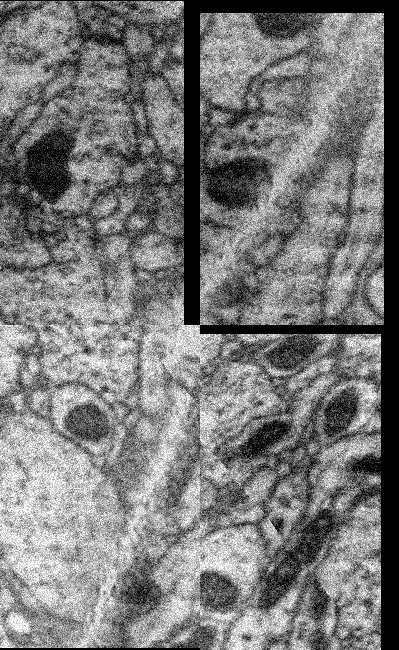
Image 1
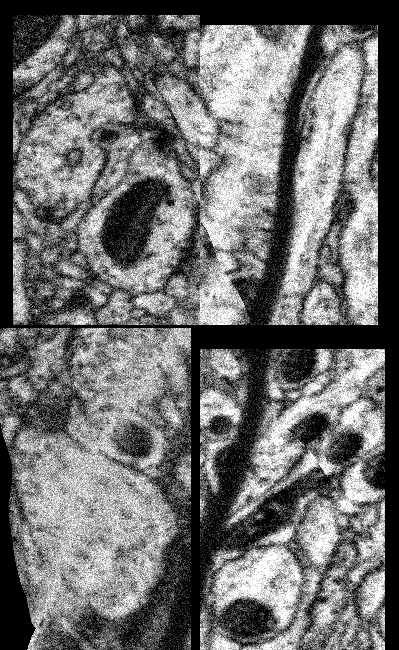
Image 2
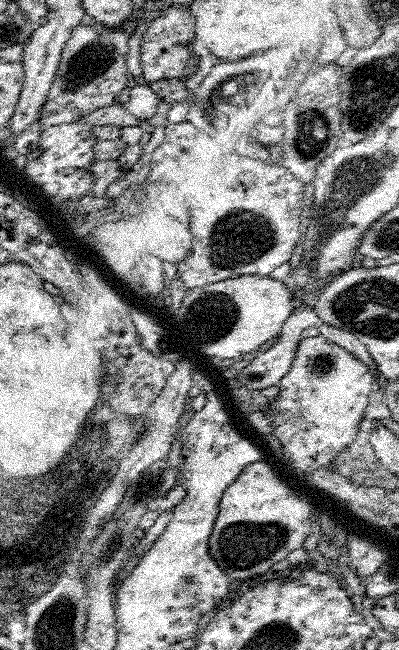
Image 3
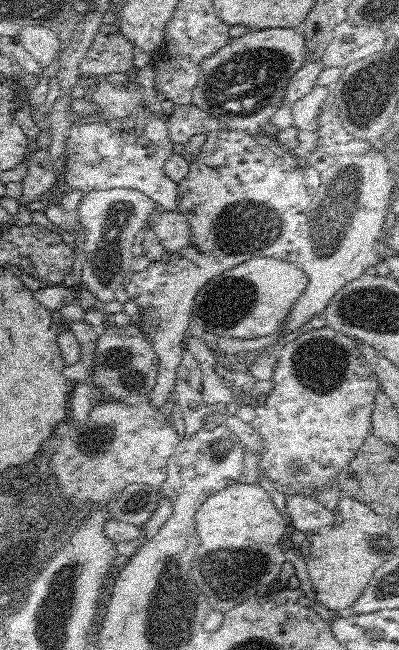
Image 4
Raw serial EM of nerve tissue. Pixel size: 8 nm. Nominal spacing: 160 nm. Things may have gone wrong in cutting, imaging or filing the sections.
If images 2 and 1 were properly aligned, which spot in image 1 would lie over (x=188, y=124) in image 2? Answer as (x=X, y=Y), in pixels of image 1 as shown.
(x=147, y=90)

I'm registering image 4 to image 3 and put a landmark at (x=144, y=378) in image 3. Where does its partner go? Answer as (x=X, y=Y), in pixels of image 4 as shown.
(x=117, y=411)

